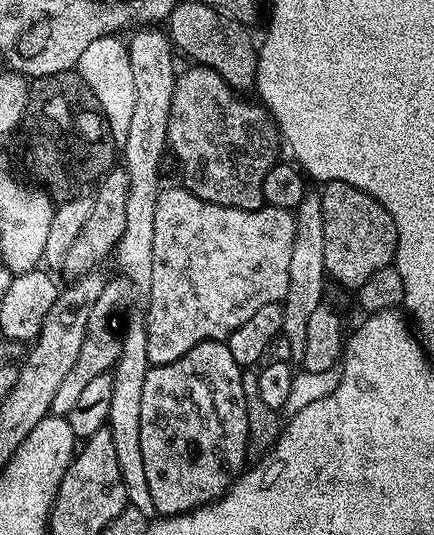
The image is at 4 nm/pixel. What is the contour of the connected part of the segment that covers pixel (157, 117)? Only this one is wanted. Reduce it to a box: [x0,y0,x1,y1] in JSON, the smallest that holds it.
[108,27,178,519]

